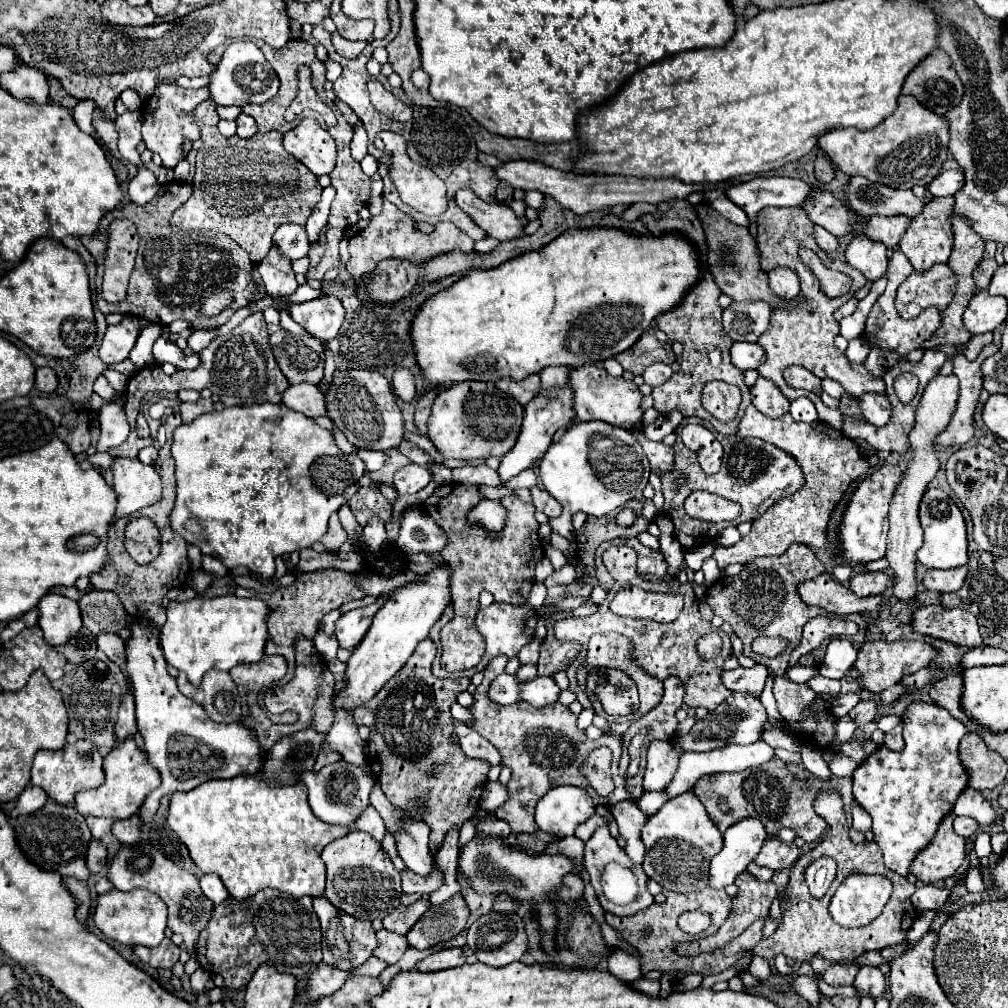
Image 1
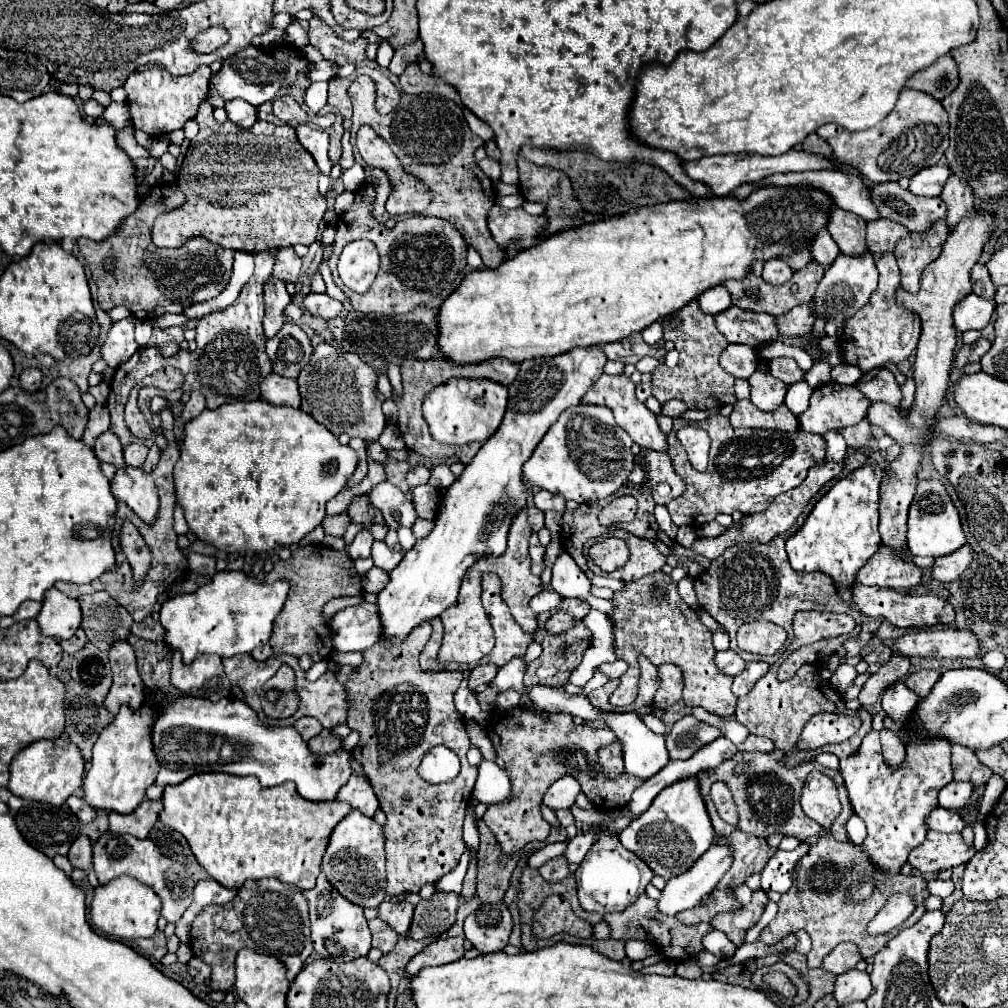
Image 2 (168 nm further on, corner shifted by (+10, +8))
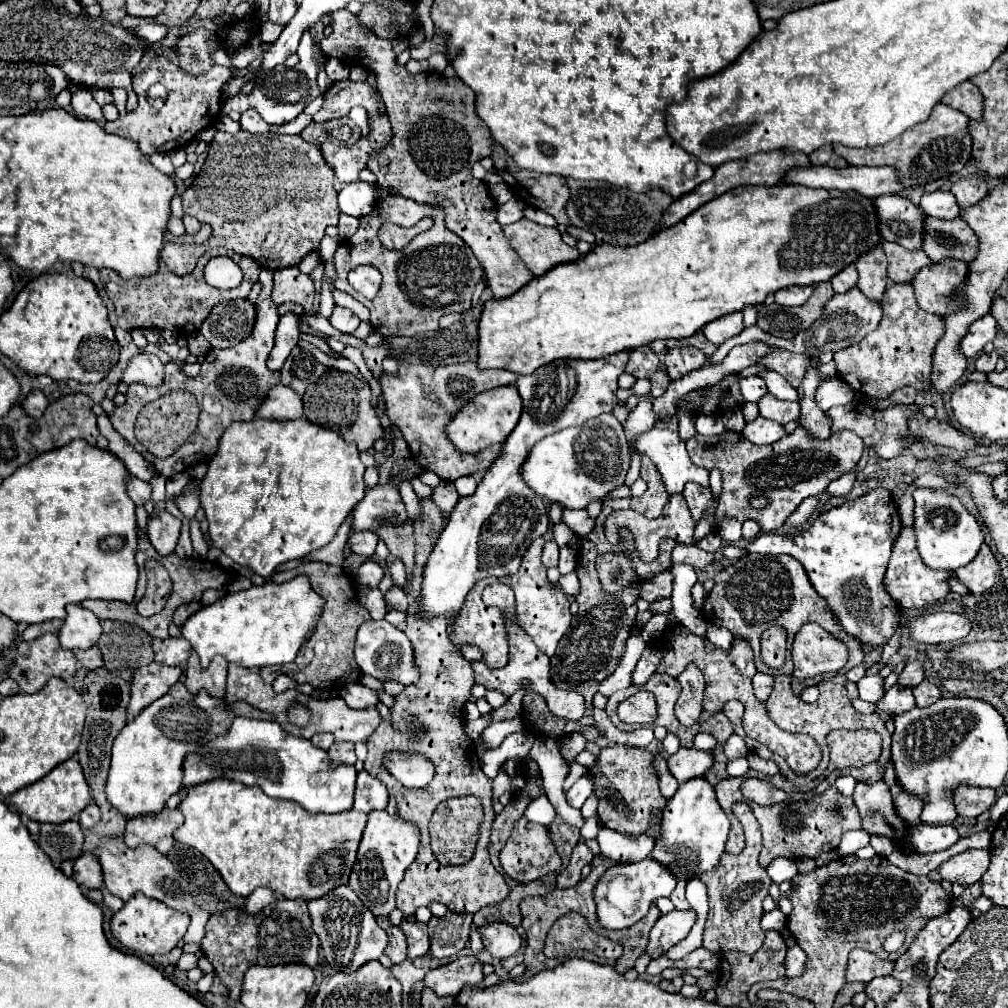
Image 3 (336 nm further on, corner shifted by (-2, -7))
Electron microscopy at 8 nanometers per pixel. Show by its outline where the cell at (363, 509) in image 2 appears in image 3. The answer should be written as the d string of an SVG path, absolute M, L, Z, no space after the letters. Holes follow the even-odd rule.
M406 521L402 525L386 525L386 527L380 527L378 531L378 537L388 545L390 553L394 557L398 557L402 563L406 563L406 583L402 585L402 591L404 593L410 593L410 579L412 579L412 569L416 565L414 561L414 529L412 529L412 523Z

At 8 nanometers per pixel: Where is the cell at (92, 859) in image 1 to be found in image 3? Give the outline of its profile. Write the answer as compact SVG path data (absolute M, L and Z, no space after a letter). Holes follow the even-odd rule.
M90 853L80 855L80 857L74 861L74 875L72 875L72 879L74 879L78 885L86 887L86 889L98 889L98 887L104 883L98 859L96 859L94 855L90 855Z

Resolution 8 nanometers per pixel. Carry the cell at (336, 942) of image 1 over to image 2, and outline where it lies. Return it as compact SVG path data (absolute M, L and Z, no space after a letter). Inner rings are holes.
M324 874L318 876L318 882L312 890L302 892L310 906L310 926L312 926L312 942L314 950L320 958L328 960L342 960L350 962L358 956L366 956L370 950L370 930L368 922L364 918L364 910L356 904L350 904L346 898L342 898L334 886L326 880Z

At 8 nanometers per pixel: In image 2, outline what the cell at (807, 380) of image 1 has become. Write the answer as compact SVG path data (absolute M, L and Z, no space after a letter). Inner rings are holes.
M774 358L770 360L770 374L786 384L796 384L796 382L804 382L804 370L796 364L794 358Z

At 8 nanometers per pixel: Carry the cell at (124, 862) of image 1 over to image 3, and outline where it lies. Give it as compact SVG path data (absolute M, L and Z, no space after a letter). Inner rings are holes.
M106 837L106 839L102 839L98 843L98 861L102 865L104 885L106 885L106 889L112 895L120 897L122 901L128 901L136 891L140 891L146 897L158 899L158 901L166 903L172 909L188 911L192 923L190 923L190 927L188 927L188 931L184 935L184 941L186 943L200 943L210 913L194 905L192 895L186 889L182 889L180 875L178 875L176 867L166 859L166 855L162 855L154 847L136 847L136 849L130 849L130 847L124 845L122 839L110 839L110 837Z

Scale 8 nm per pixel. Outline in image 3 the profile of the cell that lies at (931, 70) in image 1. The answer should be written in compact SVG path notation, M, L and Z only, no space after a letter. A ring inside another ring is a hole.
M972 81L960 83L954 91L950 91L942 103L966 113L970 119L978 121L982 119L982 107L984 107L984 95L978 91L978 87Z

